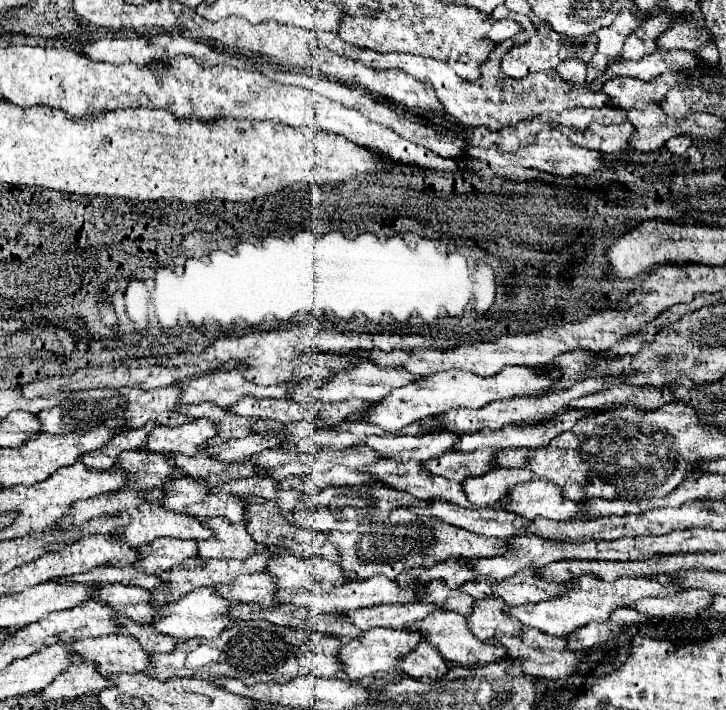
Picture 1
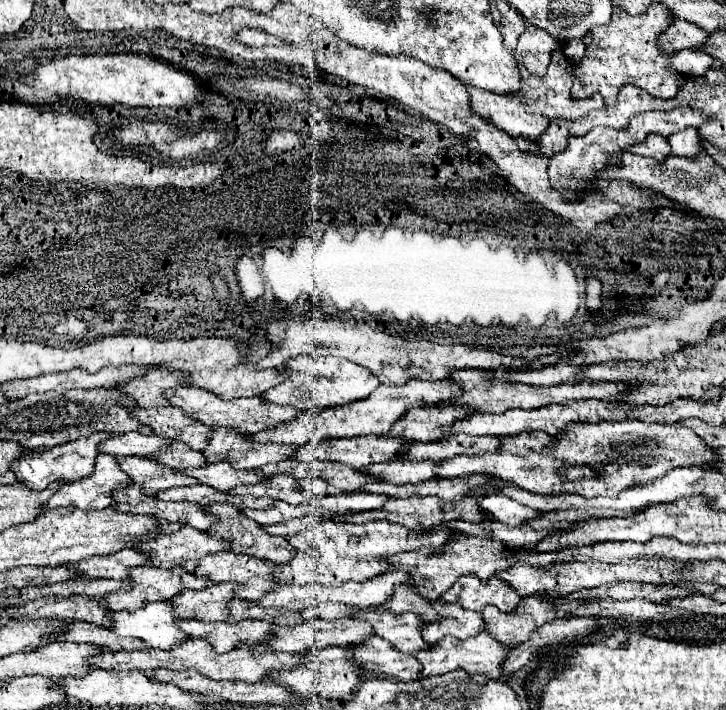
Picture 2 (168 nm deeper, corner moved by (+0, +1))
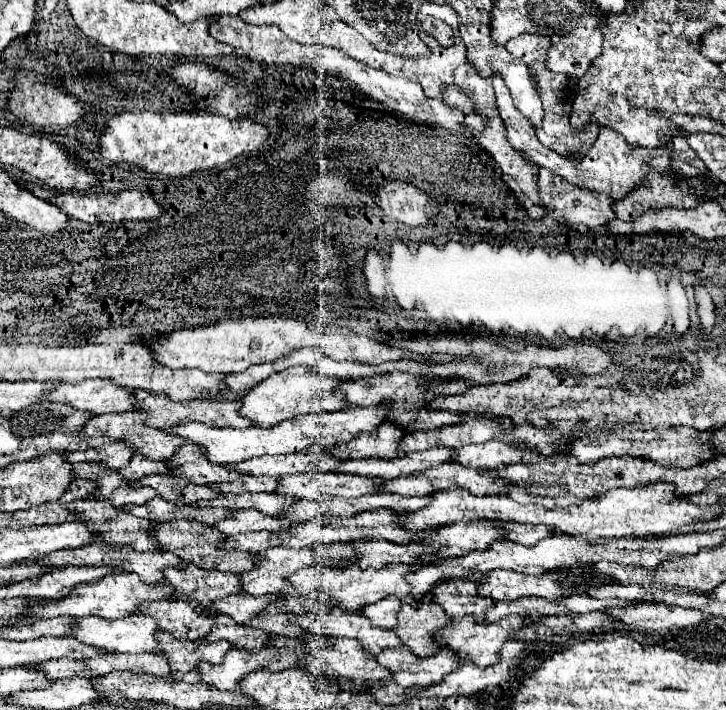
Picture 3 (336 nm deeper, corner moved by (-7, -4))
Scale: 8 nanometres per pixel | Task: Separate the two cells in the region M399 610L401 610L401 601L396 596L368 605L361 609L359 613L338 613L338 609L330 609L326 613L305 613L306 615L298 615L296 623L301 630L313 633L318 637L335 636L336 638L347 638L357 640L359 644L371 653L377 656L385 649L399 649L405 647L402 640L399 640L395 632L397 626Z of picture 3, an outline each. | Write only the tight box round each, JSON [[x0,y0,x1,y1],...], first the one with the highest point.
[[361,596,401,629],[296,609,405,656]]

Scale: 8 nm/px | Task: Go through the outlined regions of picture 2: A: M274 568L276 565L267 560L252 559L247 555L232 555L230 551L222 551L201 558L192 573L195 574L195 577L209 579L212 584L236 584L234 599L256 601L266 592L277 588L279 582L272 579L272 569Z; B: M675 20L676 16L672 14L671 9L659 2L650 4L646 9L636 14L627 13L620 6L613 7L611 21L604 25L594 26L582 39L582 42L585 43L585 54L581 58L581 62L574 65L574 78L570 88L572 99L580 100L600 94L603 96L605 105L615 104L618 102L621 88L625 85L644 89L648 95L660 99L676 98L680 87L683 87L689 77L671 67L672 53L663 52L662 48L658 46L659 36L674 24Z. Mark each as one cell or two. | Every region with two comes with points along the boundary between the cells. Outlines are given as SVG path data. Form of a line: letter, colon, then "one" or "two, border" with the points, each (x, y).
A: one
B: one

